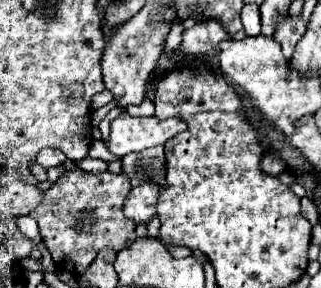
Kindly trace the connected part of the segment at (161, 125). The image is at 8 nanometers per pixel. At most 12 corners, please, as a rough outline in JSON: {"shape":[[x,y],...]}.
{"shape":[[181,118],[111,122],[109,152],[123,158],[165,144],[185,130]]}

